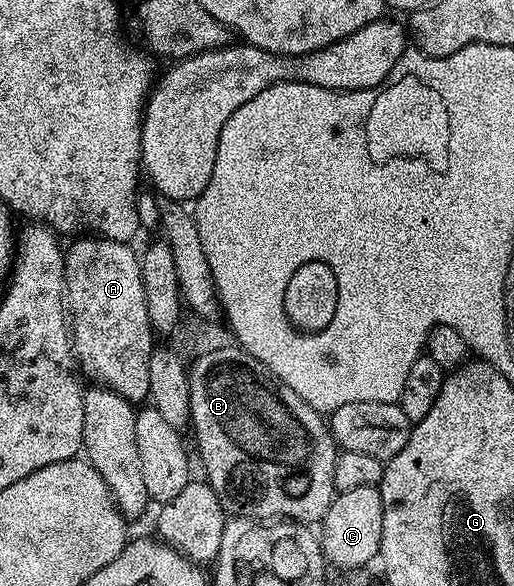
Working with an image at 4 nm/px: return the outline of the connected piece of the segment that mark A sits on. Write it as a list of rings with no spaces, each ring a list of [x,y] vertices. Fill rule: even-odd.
[[[82,236],[75,239],[75,242],[70,248],[67,247],[65,251],[63,262],[65,264],[65,288],[68,317],[71,323],[71,341],[74,344],[75,357],[81,370],[81,373],[90,378],[89,381],[97,385],[106,386],[120,396],[131,402],[131,404],[143,403],[150,392],[150,385],[148,379],[148,364],[151,360],[151,352],[154,349],[154,334],[150,328],[150,321],[148,320],[147,304],[144,299],[143,278],[140,276],[140,258],[139,255],[131,249],[132,246],[125,242],[109,241],[107,238],[100,238],[97,236]]]

